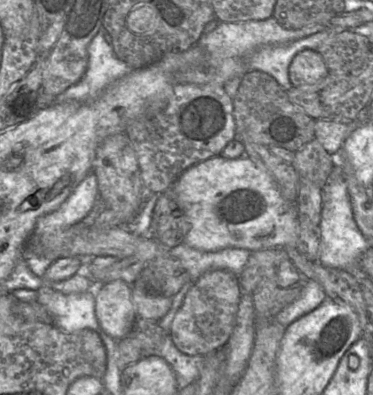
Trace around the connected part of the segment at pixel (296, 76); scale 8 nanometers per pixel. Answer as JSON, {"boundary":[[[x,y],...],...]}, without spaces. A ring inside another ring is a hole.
{"boundary":[[[314,50],[298,52],[289,66],[289,79],[294,87],[315,84],[328,74],[329,69],[322,56]]]}

